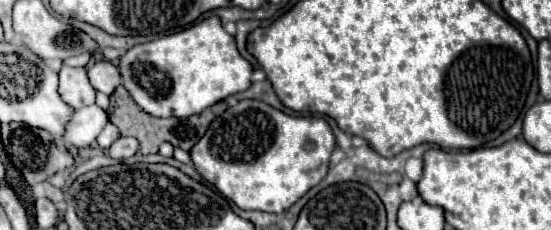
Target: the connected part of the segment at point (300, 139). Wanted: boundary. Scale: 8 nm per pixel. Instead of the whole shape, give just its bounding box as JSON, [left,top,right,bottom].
[190,99,336,213]

